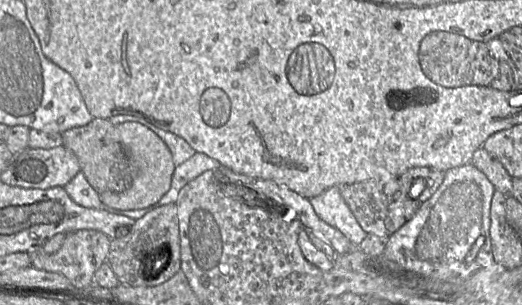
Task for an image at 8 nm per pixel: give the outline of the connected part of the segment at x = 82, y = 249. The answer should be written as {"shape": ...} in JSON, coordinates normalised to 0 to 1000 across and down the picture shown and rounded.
{"shape":[[[159,751],[126,764],[121,803],[103,833],[88,833],[77,816],[54,830],[61,833],[61,875],[119,898],[134,918],[144,948],[157,948],[170,944],[180,931],[180,898],[205,856],[211,800],[213,784],[199,764],[186,754]]]}

